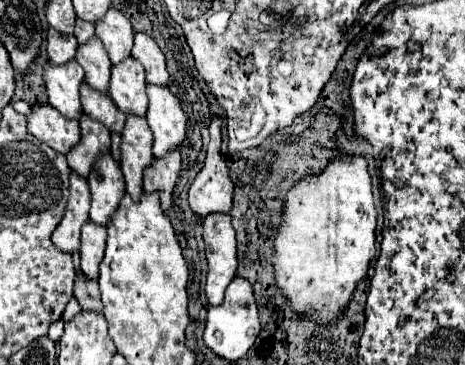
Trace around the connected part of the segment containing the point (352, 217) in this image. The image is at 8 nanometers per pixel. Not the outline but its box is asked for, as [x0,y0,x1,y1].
[276,156,376,322]

